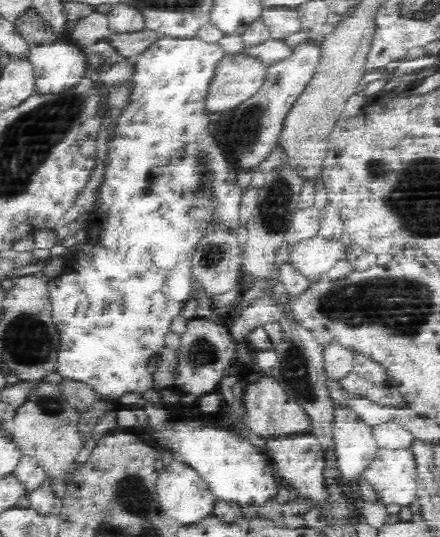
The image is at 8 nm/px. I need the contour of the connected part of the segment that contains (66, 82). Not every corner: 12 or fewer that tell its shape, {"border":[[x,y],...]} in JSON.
{"border":[[31,43],[37,95],[63,94],[90,75],[81,48]]}

